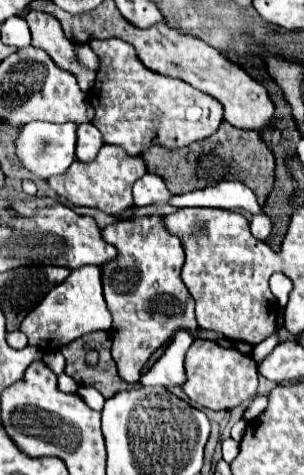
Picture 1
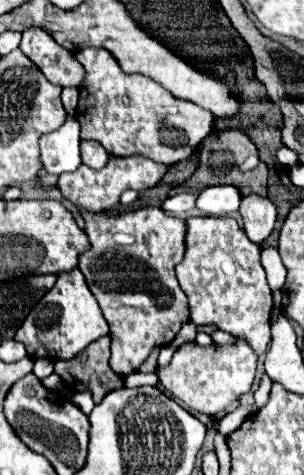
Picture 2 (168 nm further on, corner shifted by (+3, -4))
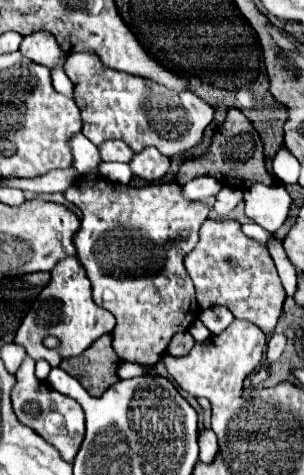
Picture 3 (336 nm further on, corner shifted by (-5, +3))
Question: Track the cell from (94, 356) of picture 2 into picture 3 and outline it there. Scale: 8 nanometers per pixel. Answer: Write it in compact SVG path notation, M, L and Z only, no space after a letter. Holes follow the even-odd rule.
M102 335L82 355L64 359L60 367L68 375L76 377L92 397L100 397L110 385L118 381L118 363L120 359L112 349L112 337Z

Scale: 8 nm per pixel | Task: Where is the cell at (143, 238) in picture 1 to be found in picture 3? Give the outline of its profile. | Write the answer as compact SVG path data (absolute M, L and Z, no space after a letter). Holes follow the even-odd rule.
M78 177L64 191L64 197L82 211L80 229L74 237L76 257L86 269L86 277L92 283L94 303L108 309L116 317L116 327L112 331L114 351L122 361L142 363L150 367L156 365L162 359L170 339L178 331L188 331L192 321L198 319L194 285L182 261L198 243L198 229L202 221L208 219L208 205L186 199L182 195L182 187L176 181L130 187L112 183L106 177L98 177L98 181L86 181L84 177Z

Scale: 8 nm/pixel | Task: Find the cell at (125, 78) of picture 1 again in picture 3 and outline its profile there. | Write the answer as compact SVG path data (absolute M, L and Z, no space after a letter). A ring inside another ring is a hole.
M70 53L64 71L74 85L72 99L82 111L82 133L94 145L102 145L108 139L122 139L130 149L136 149L136 153L146 147L156 147L162 155L172 157L196 147L214 115L214 109L194 93L172 93L152 79L108 69L94 53ZM154 95L162 99L166 109L154 107Z

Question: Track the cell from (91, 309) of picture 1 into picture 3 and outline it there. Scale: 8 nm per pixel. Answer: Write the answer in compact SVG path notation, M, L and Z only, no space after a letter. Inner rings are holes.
M66 257L64 261L58 261L54 265L54 269L50 271L50 275L52 275L50 283L40 291L40 295L32 303L32 309L24 317L22 325L18 327L14 343L22 345L32 359L36 359L36 361L44 359L52 367L58 367L62 359L80 355L98 337L112 333L116 321L114 321L112 313L108 313L102 307L96 307L96 303L92 301L90 281L84 273L84 267L78 263L76 257ZM48 335L54 335L60 339L60 345L56 349L46 349L42 345L42 339Z

